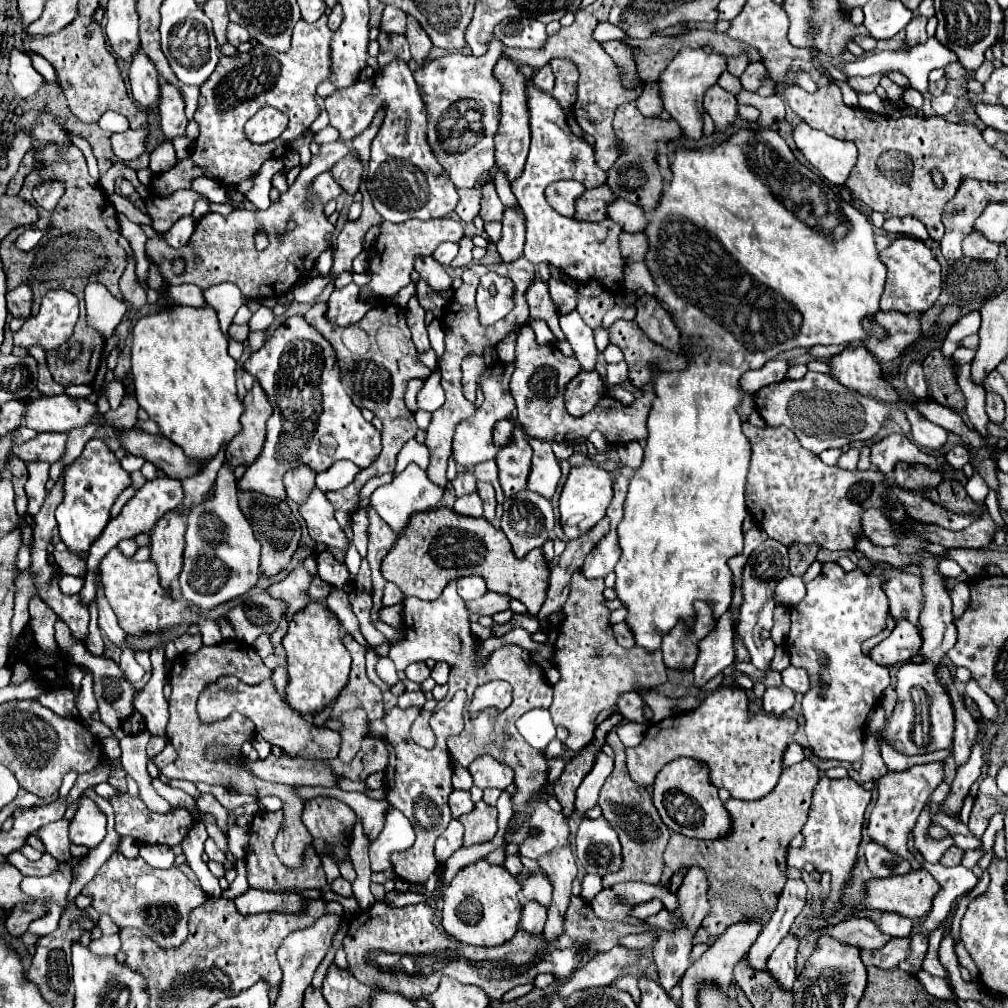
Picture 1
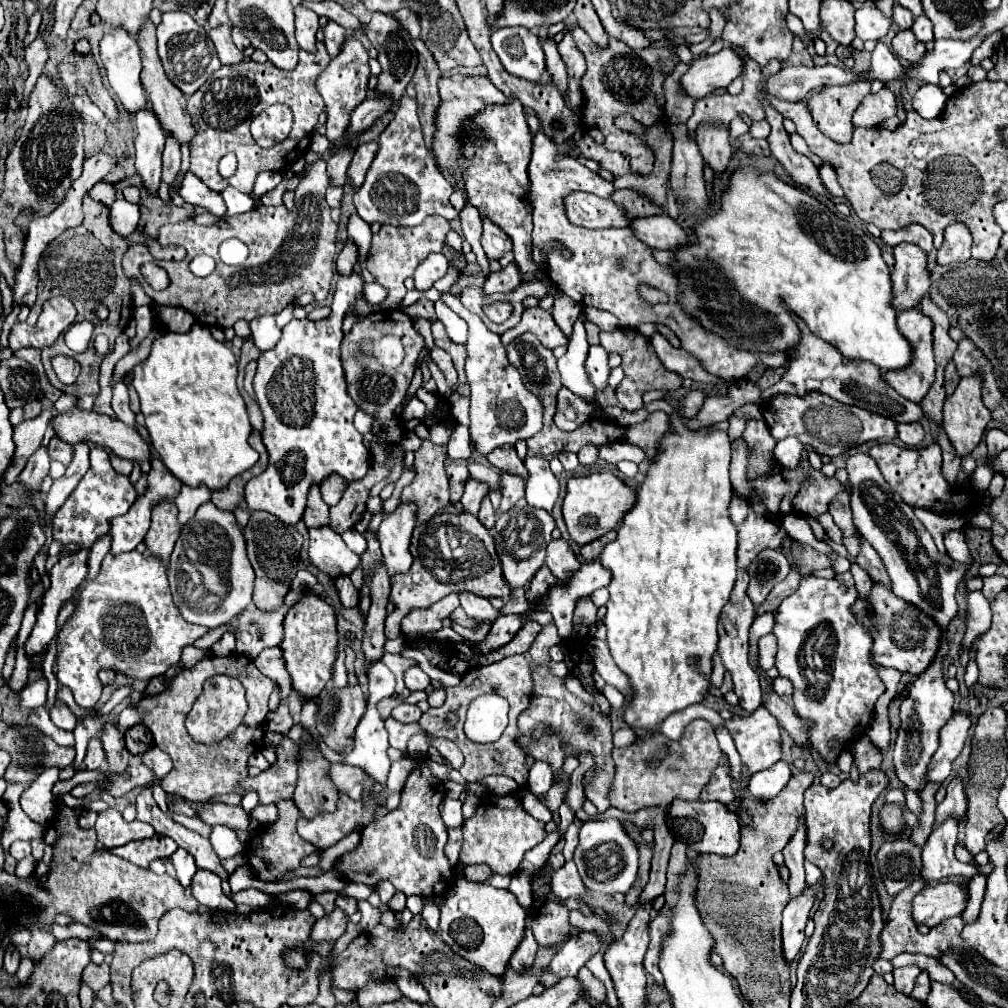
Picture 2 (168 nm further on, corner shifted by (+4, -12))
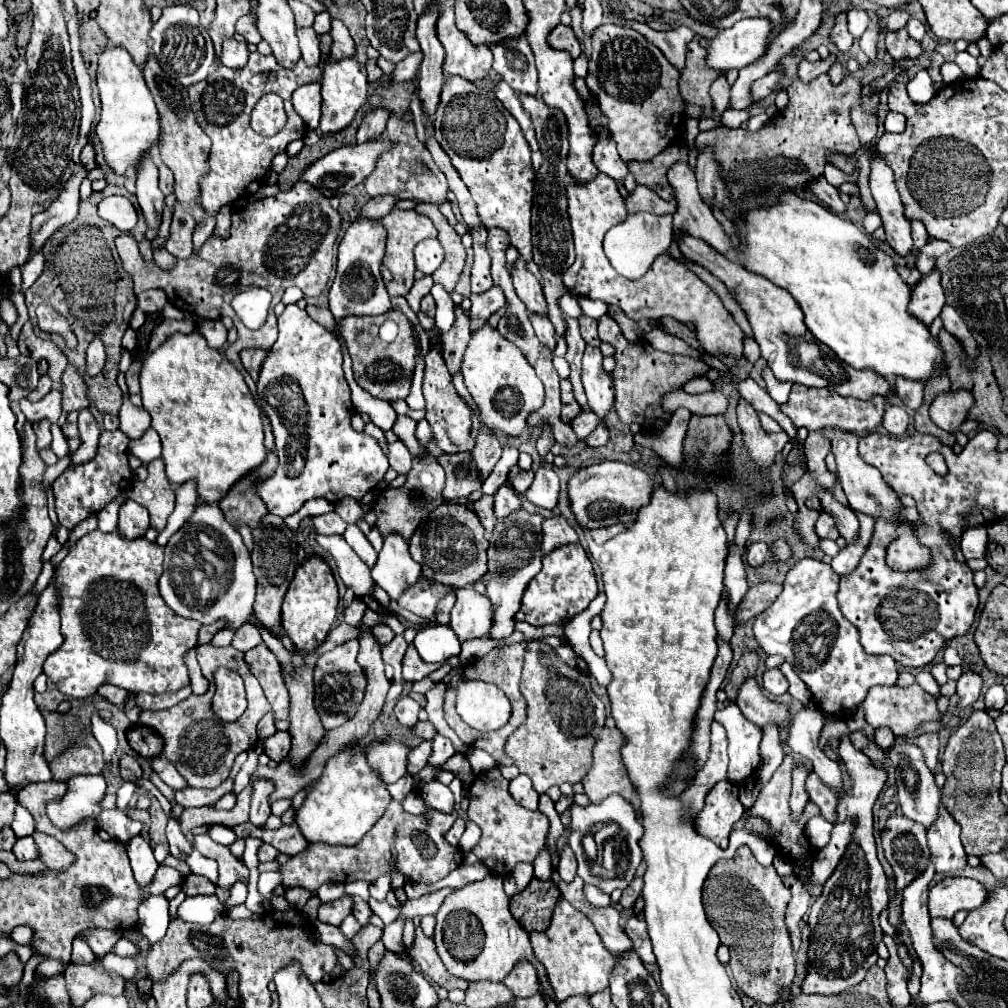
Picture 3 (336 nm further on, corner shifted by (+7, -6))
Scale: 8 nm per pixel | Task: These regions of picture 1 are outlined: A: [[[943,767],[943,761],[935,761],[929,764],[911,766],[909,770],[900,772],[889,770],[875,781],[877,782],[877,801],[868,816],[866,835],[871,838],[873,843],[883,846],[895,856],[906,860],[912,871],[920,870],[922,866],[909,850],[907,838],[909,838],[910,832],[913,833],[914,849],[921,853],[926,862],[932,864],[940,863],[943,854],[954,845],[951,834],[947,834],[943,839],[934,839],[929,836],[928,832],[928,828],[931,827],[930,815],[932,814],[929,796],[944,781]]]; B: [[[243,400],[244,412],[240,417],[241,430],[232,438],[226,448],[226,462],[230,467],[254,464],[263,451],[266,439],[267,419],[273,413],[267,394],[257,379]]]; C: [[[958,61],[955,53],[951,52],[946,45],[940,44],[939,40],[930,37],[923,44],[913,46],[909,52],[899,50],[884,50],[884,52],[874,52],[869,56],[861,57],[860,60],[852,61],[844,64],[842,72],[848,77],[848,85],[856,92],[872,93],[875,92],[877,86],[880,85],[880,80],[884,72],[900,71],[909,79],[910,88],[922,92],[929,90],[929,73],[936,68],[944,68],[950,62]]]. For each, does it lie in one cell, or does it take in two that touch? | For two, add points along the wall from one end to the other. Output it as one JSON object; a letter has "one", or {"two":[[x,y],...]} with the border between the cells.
{"A":{"two":[[929,803],[916,817],[916,821],[911,828],[912,831]]},"B":"one","C":{"two":[[881,75],[874,73],[866,76],[848,77]]}}

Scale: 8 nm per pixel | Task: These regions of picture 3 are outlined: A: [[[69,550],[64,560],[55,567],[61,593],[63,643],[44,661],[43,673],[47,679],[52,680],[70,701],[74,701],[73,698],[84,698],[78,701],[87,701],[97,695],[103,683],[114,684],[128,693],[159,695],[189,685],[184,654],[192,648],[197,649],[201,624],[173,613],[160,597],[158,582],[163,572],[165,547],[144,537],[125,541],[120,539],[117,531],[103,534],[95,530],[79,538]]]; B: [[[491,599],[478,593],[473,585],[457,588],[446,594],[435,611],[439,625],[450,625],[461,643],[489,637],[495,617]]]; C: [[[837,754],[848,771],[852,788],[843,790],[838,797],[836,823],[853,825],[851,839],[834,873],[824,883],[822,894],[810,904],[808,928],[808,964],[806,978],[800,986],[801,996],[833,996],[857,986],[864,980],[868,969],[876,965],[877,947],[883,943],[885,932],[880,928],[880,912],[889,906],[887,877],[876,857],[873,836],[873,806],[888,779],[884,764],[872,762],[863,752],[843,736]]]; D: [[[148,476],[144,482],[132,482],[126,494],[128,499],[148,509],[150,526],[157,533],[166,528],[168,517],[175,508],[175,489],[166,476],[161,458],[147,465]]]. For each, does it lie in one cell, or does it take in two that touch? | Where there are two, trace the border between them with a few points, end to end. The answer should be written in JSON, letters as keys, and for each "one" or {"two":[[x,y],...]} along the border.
{"A":"one","B":{"two":[[454,590],[456,598],[451,608],[449,624]]},"C":"one","D":"one"}

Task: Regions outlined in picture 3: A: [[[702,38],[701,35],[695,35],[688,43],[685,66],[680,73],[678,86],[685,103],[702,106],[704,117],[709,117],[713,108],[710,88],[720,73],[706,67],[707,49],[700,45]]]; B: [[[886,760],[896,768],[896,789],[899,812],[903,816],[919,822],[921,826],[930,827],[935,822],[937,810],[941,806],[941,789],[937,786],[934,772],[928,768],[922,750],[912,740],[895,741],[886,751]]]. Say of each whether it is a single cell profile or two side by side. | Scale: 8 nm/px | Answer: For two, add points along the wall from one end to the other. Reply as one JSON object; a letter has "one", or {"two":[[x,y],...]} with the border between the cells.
{"A":"one","B":"one"}

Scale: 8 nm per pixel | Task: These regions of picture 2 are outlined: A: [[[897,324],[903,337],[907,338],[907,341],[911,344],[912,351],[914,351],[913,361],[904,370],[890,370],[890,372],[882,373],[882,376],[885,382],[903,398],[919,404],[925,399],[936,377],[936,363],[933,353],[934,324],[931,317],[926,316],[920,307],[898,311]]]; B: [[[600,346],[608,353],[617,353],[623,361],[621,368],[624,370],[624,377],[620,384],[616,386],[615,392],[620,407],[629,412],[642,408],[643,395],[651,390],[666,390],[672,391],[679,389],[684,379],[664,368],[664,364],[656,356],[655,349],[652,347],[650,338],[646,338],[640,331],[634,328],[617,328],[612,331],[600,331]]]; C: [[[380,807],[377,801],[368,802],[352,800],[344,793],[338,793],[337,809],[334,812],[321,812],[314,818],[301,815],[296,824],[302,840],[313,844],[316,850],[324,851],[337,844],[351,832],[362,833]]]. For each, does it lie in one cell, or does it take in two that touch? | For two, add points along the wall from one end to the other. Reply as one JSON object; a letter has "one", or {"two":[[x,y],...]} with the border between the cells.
{"A":"one","B":"one","C":"one"}

